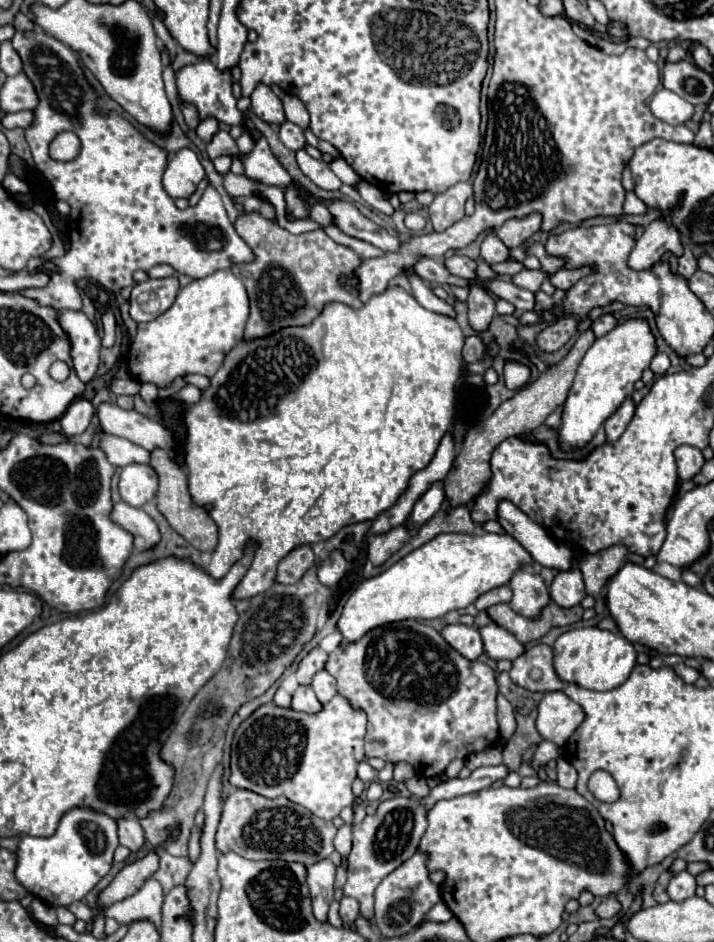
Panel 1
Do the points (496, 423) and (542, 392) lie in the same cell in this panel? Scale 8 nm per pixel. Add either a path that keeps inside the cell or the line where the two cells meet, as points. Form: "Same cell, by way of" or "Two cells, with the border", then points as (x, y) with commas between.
Same cell, by way of (516, 413), (536, 392)

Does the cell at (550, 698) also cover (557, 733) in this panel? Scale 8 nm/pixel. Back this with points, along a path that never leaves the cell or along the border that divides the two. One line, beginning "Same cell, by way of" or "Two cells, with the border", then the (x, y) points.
Same cell, by way of (566, 712), (569, 724)

